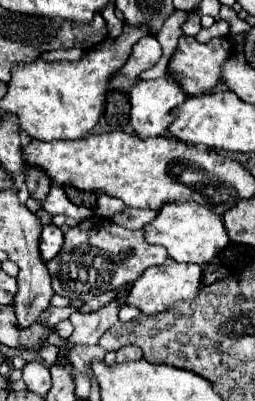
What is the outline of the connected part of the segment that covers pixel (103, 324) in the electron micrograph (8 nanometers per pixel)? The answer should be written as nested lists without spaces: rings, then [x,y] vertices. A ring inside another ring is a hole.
[[[124,296],[120,302],[110,302],[108,306],[100,308],[98,312],[82,314],[74,310],[70,314],[70,322],[74,324],[74,332],[70,336],[70,342],[74,344],[98,344],[100,336],[118,322],[118,308],[124,304]]]

